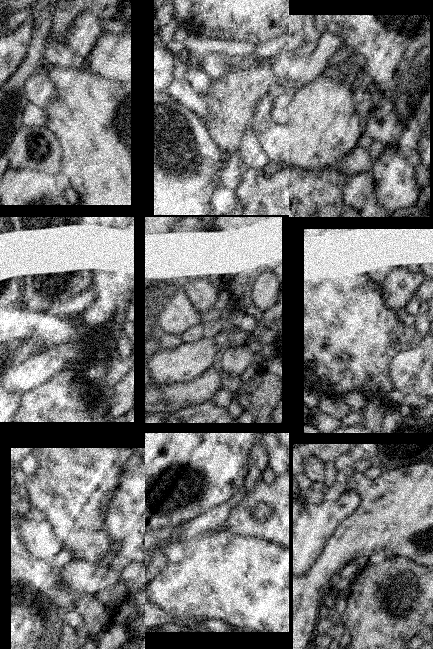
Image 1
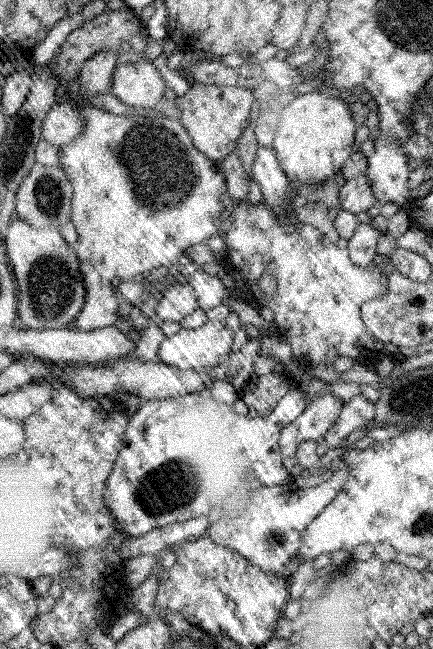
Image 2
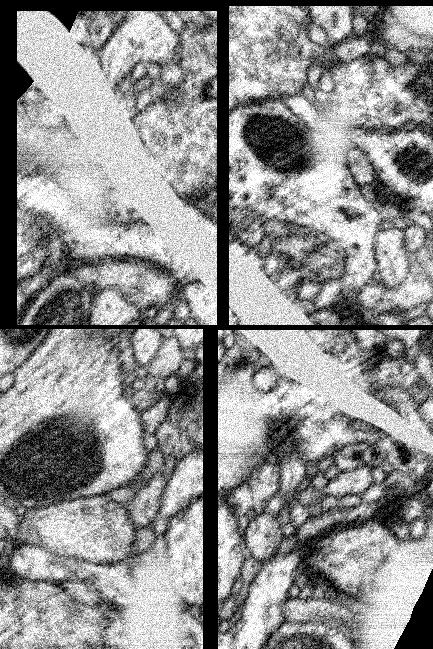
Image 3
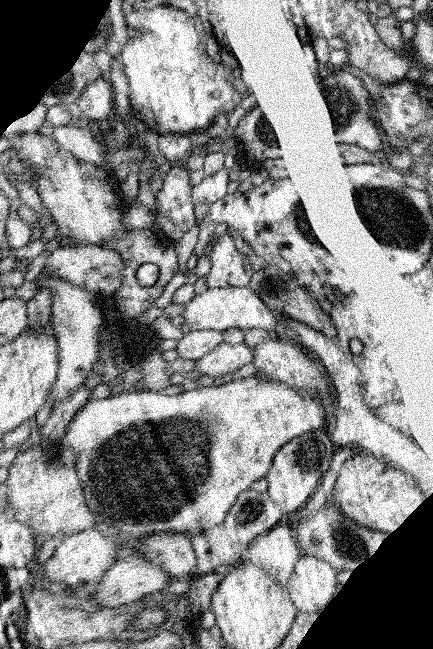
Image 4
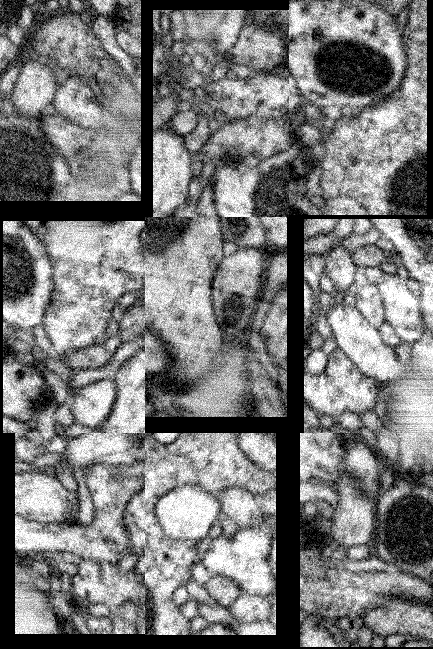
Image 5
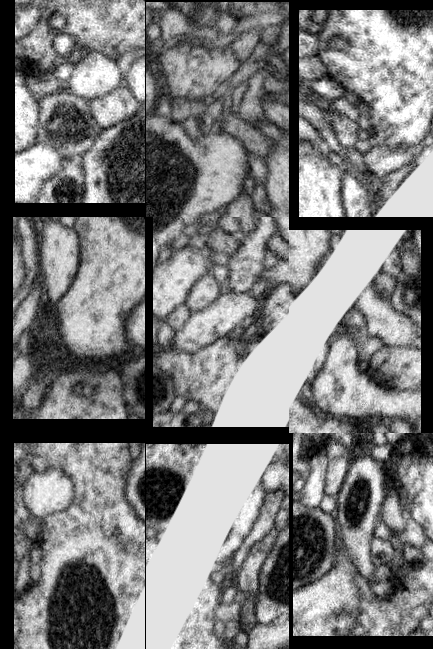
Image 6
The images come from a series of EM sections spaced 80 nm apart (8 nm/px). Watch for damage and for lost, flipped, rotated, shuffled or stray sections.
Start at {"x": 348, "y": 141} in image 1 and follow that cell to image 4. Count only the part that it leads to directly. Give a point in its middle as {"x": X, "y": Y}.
{"x": 17, "y": 381}

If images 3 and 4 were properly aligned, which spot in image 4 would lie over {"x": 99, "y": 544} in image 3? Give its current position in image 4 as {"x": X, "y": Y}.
{"x": 20, "y": 490}

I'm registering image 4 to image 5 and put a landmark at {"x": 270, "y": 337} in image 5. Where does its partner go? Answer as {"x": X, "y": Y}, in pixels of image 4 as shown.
{"x": 347, "y": 469}

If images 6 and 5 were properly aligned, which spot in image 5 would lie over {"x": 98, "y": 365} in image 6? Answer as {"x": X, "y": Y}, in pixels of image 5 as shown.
{"x": 169, "y": 403}

